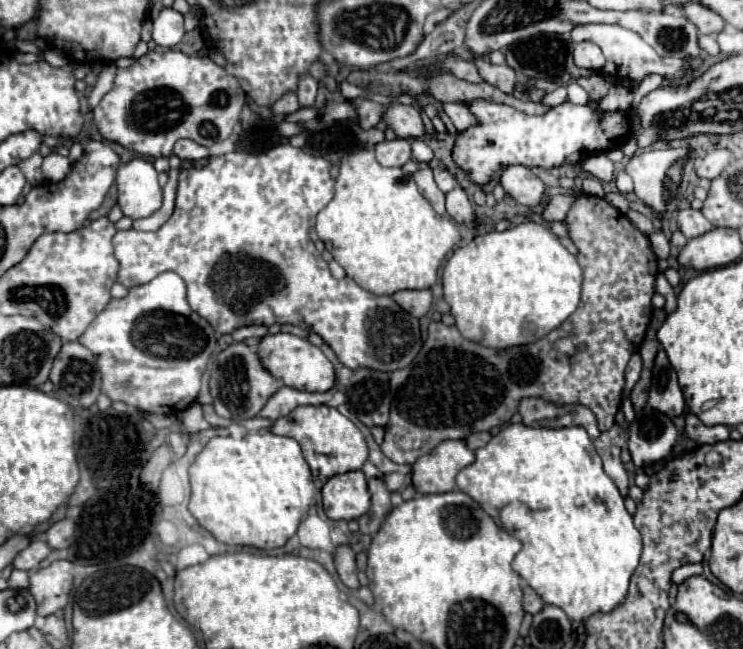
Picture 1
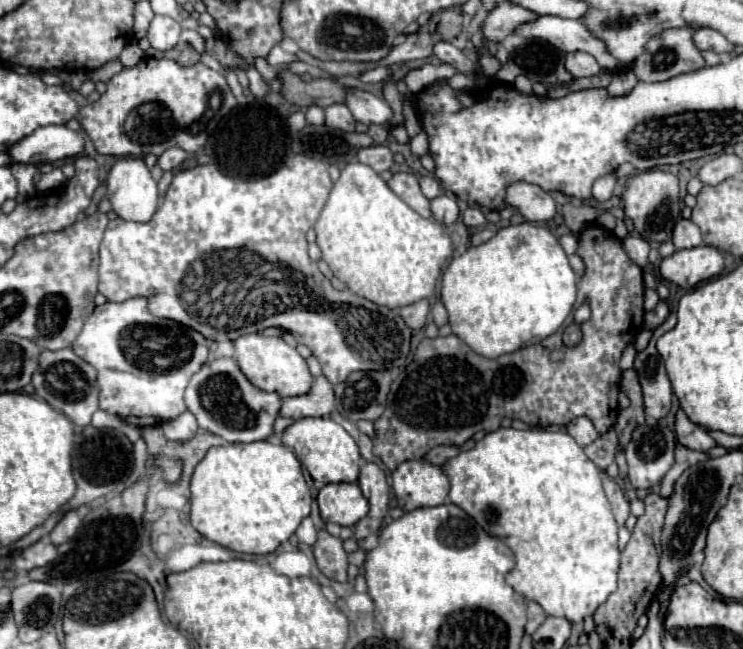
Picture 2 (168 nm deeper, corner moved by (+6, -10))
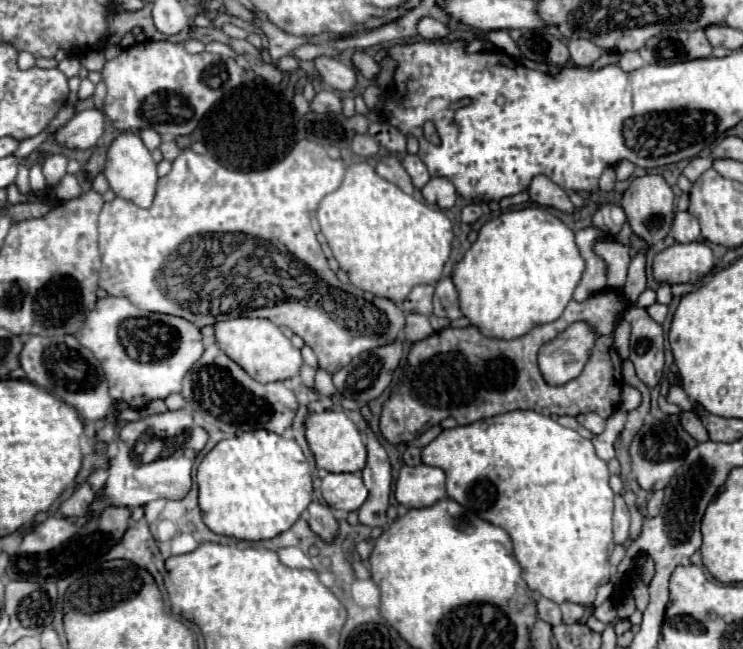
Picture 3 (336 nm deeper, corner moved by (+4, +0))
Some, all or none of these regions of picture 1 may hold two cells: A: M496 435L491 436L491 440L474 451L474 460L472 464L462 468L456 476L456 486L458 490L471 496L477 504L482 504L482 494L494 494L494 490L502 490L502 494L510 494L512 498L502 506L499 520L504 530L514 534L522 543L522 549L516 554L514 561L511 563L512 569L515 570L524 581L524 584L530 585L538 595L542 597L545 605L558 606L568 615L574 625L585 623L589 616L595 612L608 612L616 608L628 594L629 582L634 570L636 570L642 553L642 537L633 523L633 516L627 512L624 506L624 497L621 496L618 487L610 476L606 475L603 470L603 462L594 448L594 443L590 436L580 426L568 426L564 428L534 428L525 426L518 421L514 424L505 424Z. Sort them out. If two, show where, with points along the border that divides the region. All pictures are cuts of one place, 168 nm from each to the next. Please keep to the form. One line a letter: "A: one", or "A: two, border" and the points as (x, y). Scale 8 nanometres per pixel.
A: one

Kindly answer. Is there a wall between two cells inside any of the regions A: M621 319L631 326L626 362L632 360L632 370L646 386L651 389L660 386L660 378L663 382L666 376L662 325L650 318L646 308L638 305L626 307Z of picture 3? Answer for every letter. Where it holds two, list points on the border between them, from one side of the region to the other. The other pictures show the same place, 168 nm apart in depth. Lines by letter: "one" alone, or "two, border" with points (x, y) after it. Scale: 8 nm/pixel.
A: one

